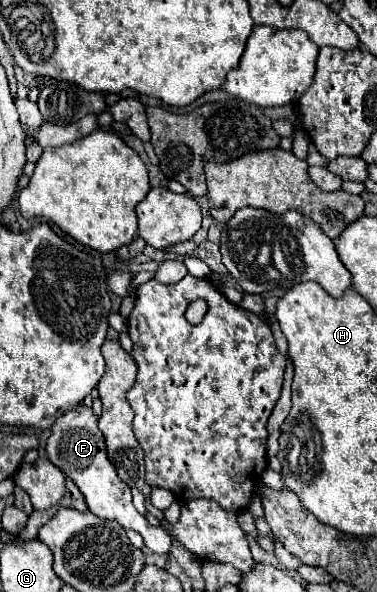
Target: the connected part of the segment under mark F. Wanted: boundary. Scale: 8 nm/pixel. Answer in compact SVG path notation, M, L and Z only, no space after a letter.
M78 405L76 409L64 413L52 427L50 427L52 435L46 443L46 453L48 459L66 475L70 477L78 489L82 491L88 509L104 519L114 519L118 521L124 529L134 529L144 537L144 545L154 551L154 553L170 553L172 547L172 539L168 537L168 533L164 533L160 527L152 527L148 525L146 517L140 515L136 511L136 507L132 505L132 495L130 495L130 487L118 477L114 465L108 459L106 453L106 443L102 437L102 431L98 429L98 415L86 407L86 405Z

